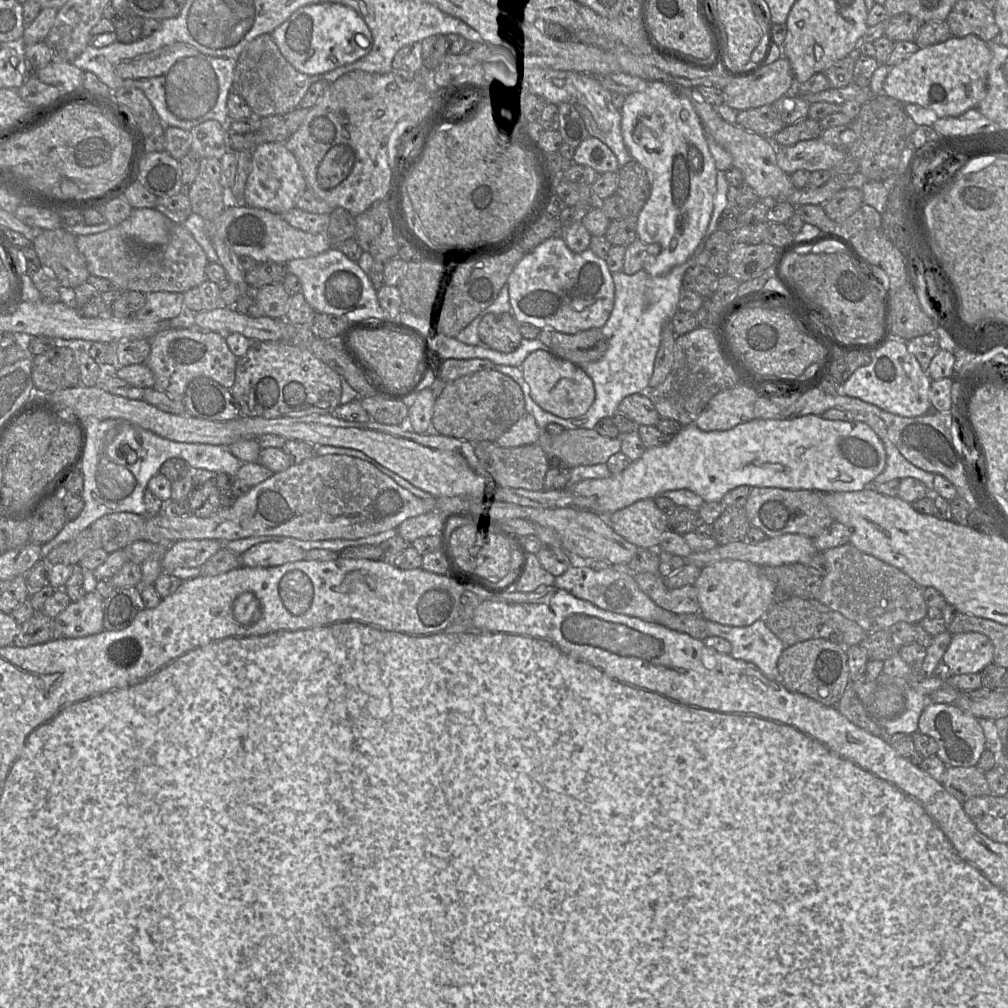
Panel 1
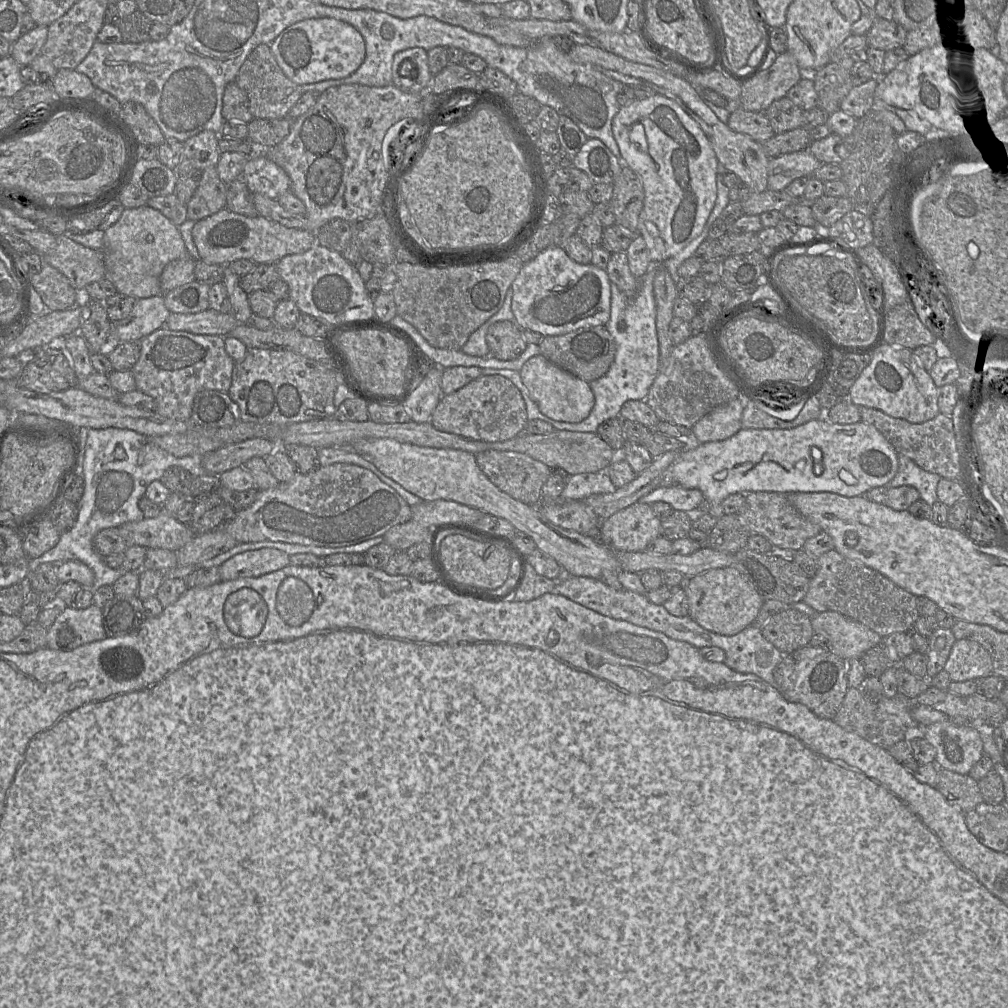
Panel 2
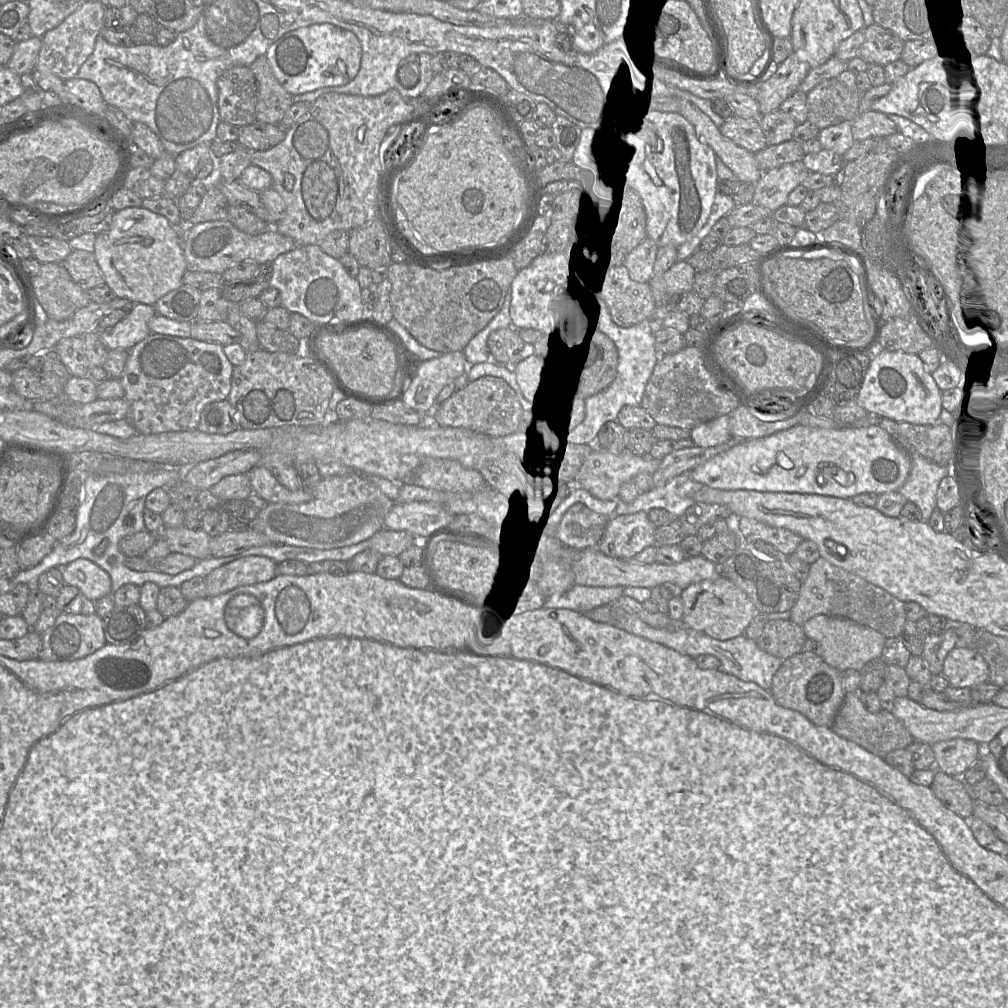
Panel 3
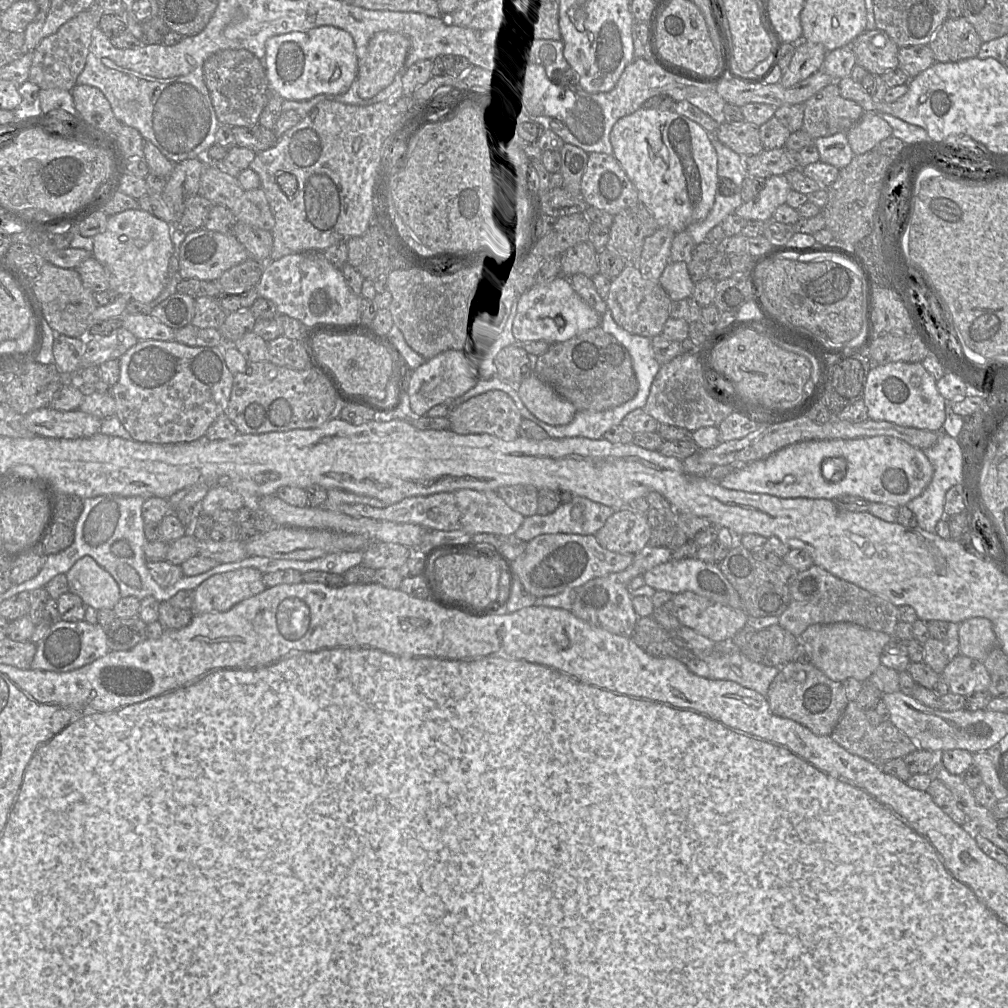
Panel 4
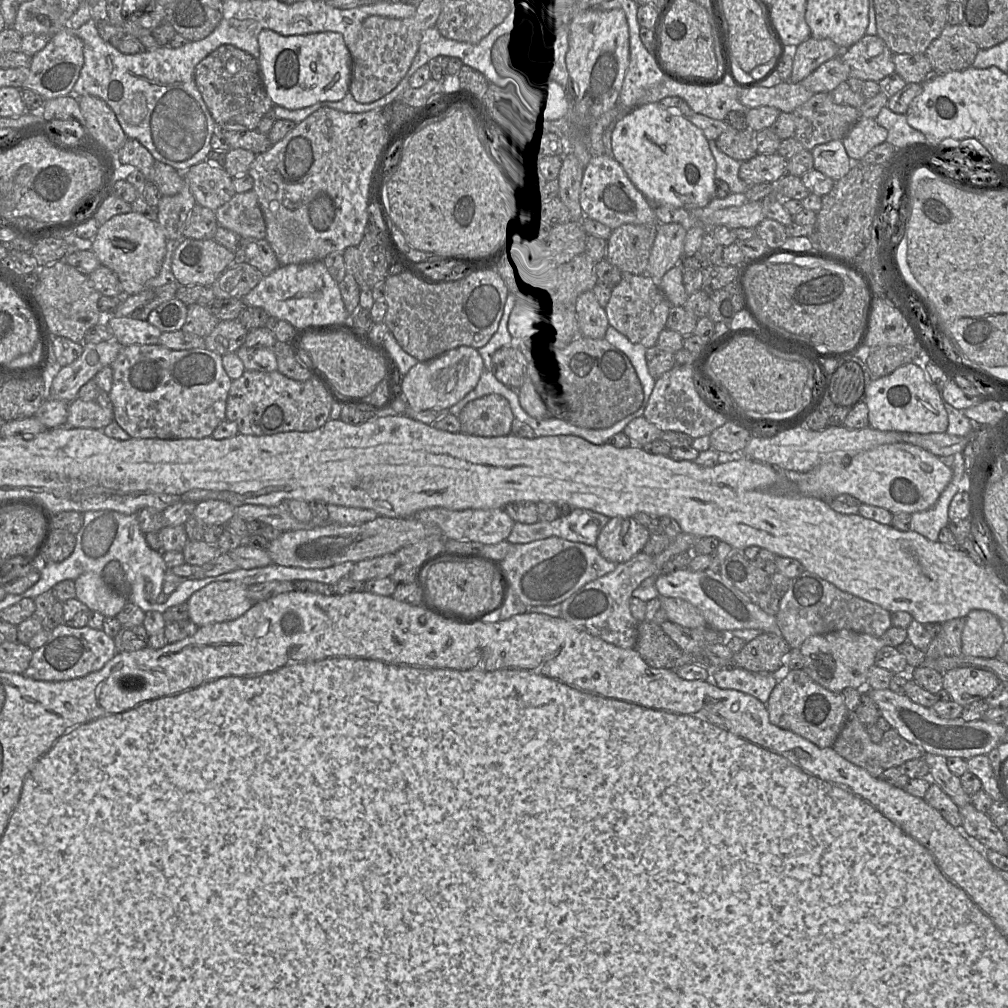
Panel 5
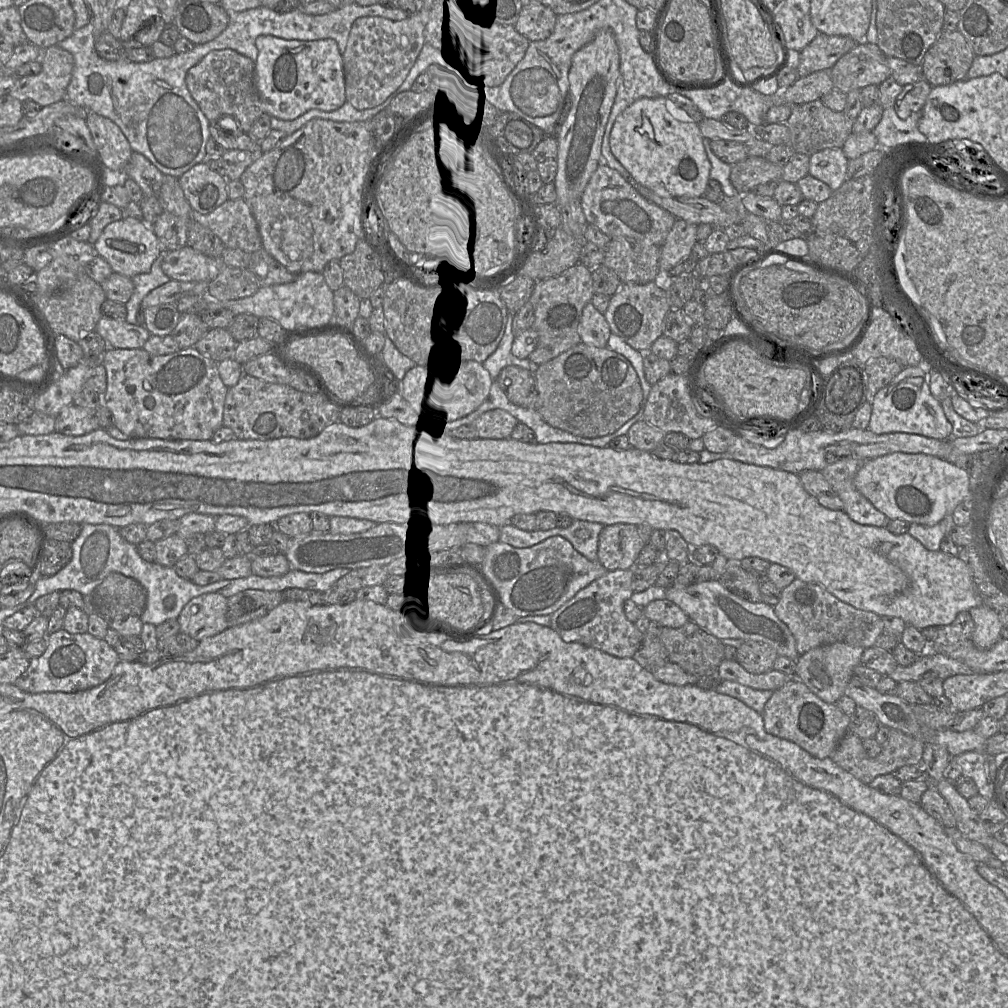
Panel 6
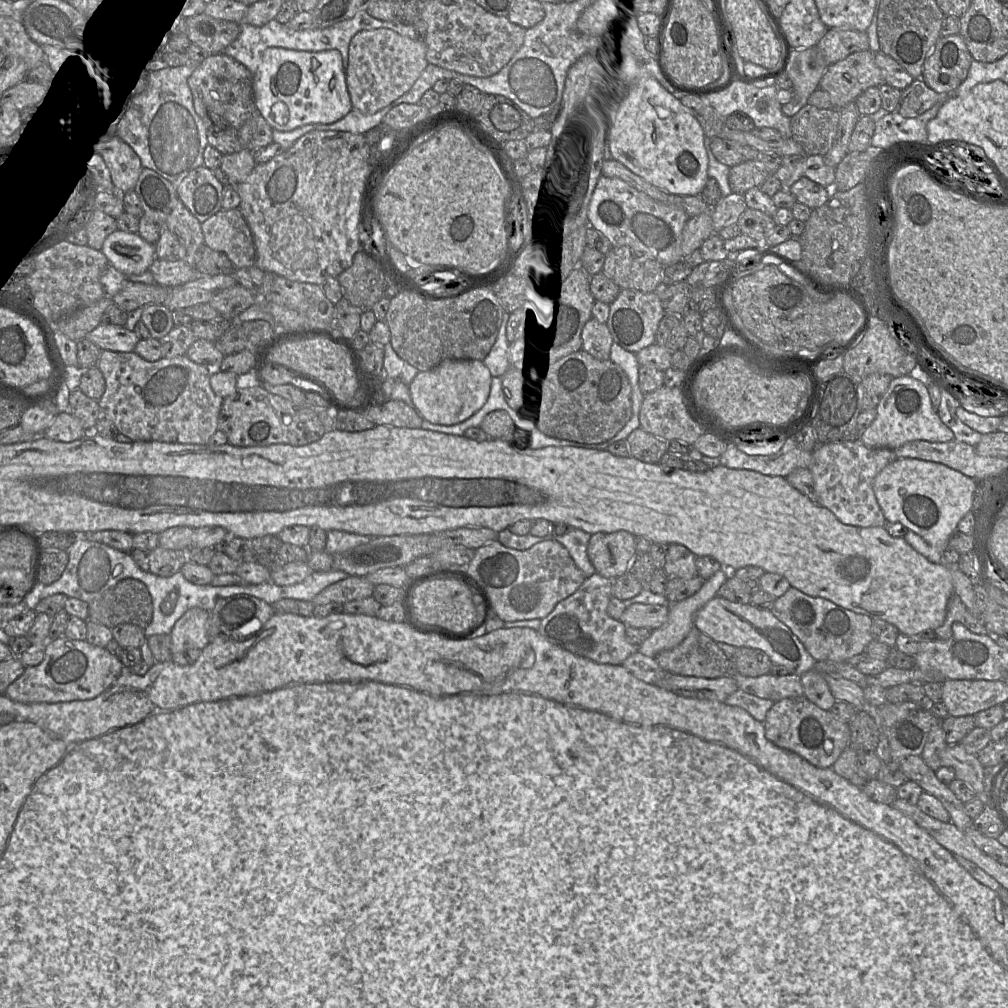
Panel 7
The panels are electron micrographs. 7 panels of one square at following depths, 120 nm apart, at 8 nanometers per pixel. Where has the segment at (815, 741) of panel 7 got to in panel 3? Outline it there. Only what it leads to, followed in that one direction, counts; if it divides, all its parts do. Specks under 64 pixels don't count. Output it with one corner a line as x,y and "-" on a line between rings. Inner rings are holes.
801,651
785,659
772,678
770,692
776,703
797,711
817,726
831,727
845,692
842,672
828,665
816,652

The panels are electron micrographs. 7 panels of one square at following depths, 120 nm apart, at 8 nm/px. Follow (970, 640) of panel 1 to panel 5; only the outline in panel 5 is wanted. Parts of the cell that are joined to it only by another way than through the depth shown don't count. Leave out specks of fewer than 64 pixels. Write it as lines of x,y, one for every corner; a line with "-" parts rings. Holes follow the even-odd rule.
969,666
943,673
943,689
949,693
951,700
961,706
985,699
999,682
993,672

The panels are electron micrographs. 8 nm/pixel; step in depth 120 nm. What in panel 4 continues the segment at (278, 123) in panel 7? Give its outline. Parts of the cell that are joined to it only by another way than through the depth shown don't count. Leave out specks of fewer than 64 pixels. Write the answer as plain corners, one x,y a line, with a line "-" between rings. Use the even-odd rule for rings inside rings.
333,26
277,35
266,41
264,67
270,88
285,100
308,100
319,94
343,94
358,74
352,36

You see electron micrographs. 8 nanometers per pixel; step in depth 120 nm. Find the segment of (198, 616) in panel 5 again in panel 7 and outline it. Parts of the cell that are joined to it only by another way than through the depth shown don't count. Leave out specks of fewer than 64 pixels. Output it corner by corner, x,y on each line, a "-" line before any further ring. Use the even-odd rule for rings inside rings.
200,607
187,610
175,623
171,631
171,655
188,649
205,648
208,636
210,612

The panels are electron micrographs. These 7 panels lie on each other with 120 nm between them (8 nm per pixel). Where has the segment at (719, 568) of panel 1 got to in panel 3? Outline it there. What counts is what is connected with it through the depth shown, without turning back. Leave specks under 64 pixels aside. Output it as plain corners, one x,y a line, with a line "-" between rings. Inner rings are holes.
721,575
715,580
692,584
682,591
683,618
685,625
725,641
744,633
757,610
747,595
731,580

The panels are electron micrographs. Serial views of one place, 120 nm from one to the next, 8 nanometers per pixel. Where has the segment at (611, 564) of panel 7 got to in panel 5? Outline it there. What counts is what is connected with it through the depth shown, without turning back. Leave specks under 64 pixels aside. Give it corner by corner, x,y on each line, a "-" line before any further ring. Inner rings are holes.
617,516
610,518
599,533
596,548
605,559
620,564
642,552
649,538
648,528
634,517

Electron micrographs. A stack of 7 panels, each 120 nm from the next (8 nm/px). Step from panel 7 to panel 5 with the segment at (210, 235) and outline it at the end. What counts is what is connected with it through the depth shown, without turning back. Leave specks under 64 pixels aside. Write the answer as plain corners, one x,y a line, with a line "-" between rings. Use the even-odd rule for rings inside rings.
253,190
236,193
216,211
218,225
237,233
241,238
266,238
266,223

